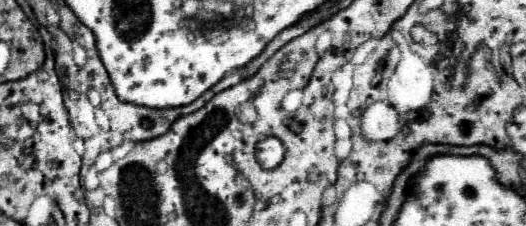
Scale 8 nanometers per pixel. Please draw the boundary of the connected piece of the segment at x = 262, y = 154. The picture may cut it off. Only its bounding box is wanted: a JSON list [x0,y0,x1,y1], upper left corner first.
[255,136,285,168]

